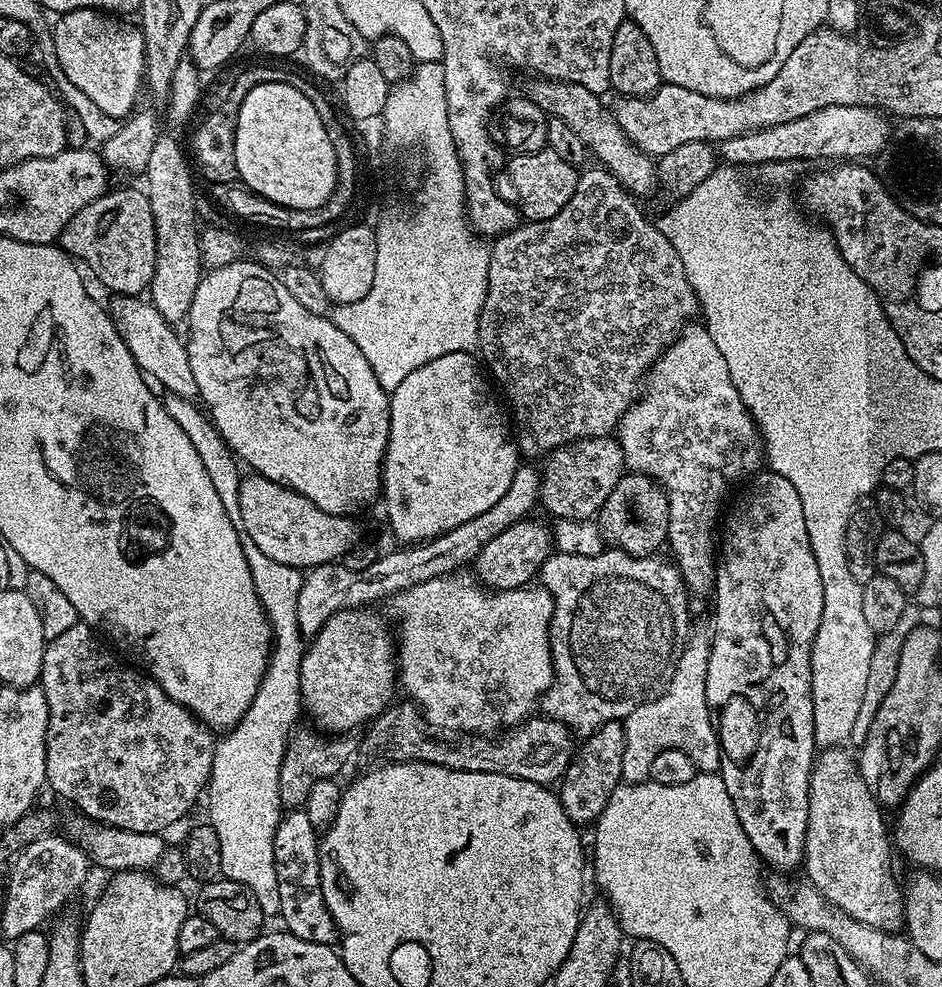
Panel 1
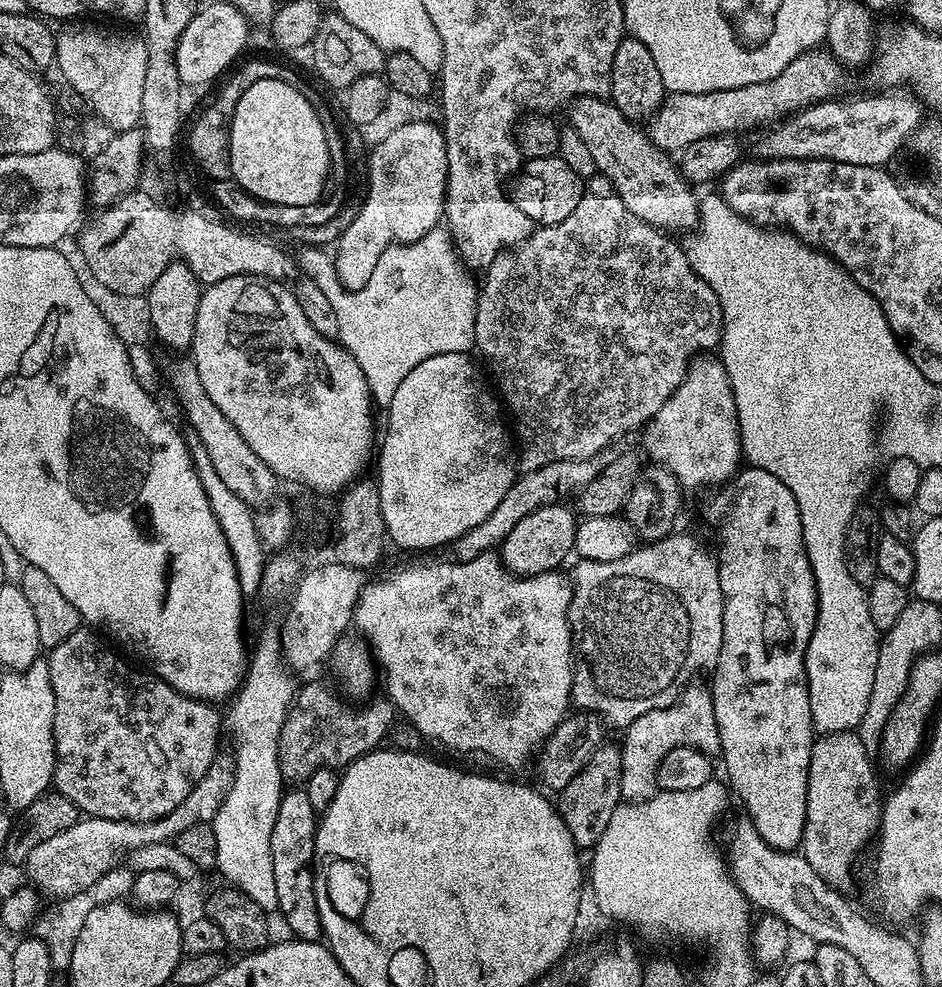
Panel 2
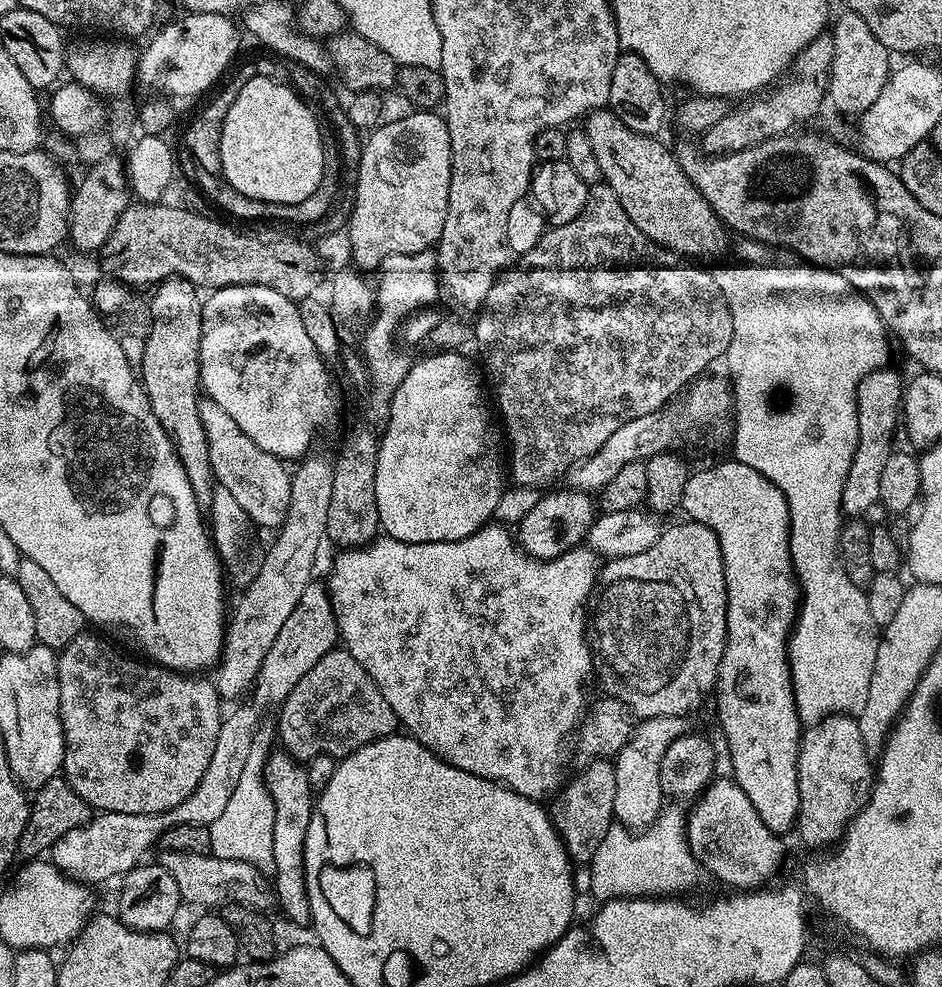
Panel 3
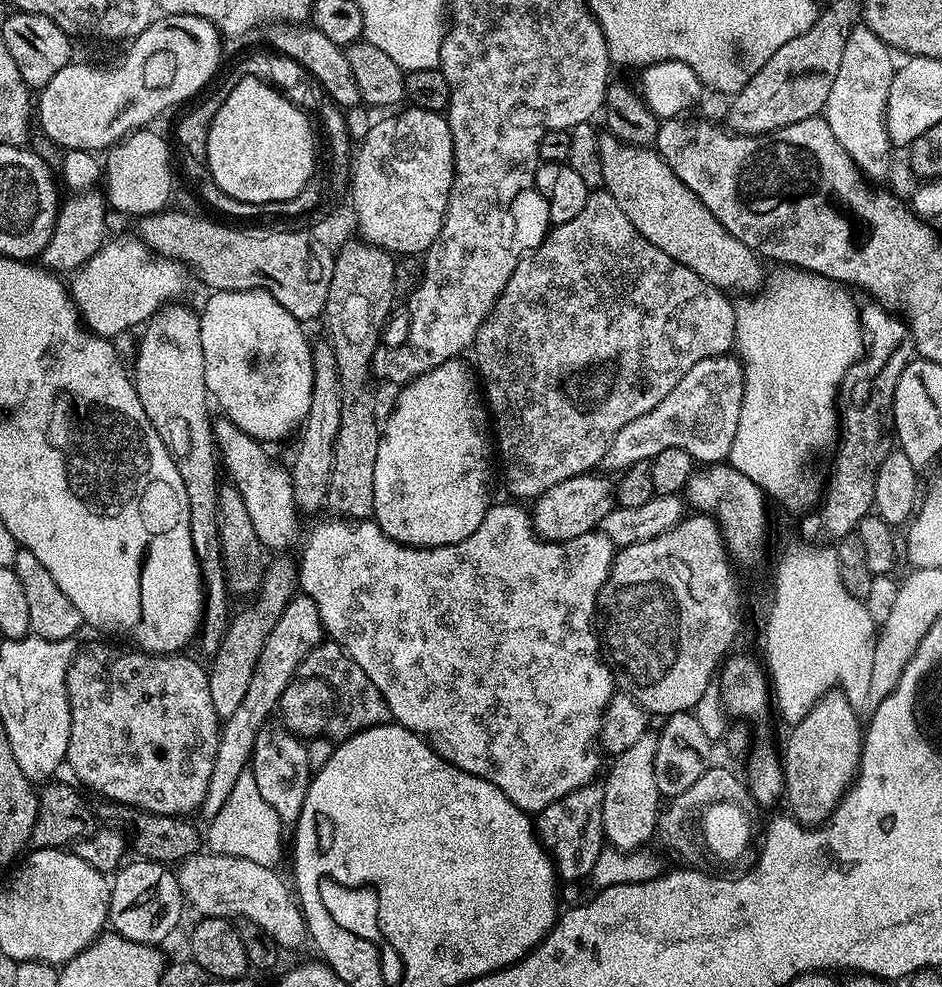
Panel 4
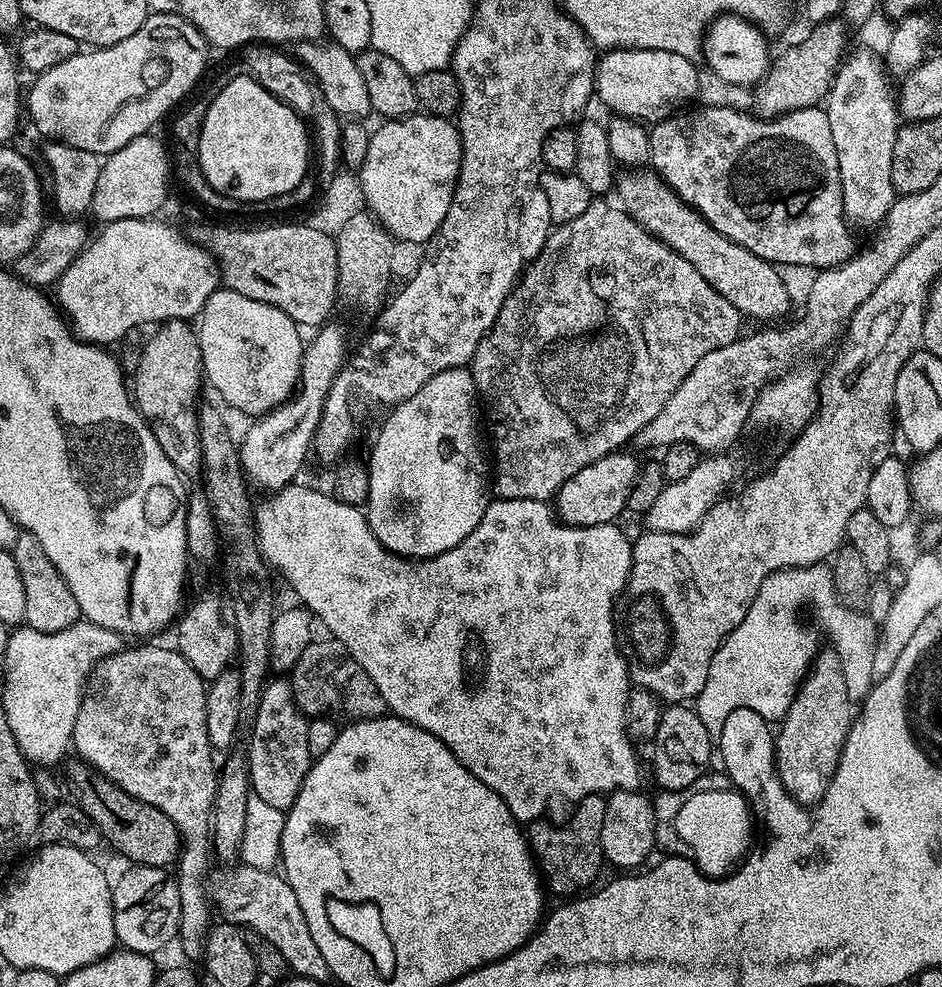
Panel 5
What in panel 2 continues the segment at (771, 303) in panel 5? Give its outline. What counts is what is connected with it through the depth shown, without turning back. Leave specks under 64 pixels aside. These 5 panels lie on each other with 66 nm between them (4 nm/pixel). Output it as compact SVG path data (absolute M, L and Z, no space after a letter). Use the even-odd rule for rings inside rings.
M578 96L567 105L567 108L567 123L574 130L578 130L582 142L586 142L586 146L594 158L597 173L604 176L614 186L618 198L622 198L622 202L626 202L626 208L630 210L630 214L634 214L642 222L668 234L677 234L676 232L684 234L699 225L700 200L692 193L693 185L685 180L677 161L669 153L654 146L654 142L643 127L627 120L622 114L622 110L618 110L611 99L603 96Z

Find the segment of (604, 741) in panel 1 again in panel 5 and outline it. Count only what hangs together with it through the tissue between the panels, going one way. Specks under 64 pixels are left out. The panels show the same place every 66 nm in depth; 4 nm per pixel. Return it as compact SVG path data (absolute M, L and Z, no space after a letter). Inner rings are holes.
M603 795L587 796L571 809L572 817L565 822L564 828L547 824L549 821L544 818L527 825L528 846L551 895L553 892L556 896L564 896L560 898L576 898L601 879L600 867L606 864L602 850L602 822L606 822L607 805Z

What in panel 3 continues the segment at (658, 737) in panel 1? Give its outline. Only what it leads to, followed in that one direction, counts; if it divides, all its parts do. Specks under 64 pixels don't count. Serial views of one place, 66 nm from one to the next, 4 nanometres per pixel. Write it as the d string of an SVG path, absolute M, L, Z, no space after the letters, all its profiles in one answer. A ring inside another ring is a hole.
M655 716L649 720L640 720L639 723L633 727L632 736L626 742L626 746L622 746L620 753L615 756L614 763L616 766L616 773L614 774L614 817L621 825L623 825L623 827L629 830L643 830L649 828L650 825L656 820L657 815L662 808L660 800L663 801L665 799L662 786L658 782L658 770L662 766L662 754L666 754L666 746L670 746L670 742L674 742L674 738L684 735L686 731L686 725L684 725L684 722L686 722L684 716Z

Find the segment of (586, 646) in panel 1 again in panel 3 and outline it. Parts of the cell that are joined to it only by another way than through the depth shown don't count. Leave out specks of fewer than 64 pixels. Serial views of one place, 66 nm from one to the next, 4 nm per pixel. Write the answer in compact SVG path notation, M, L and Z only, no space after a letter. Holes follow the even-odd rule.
M683 522L673 528L665 527L661 531L658 542L650 546L650 550L642 550L642 554L630 554L626 558L617 560L609 559L608 564L599 569L596 587L594 589L594 607L590 612L590 628L596 631L590 640L590 647L594 653L594 680L600 683L601 693L604 696L612 696L618 702L622 702L629 709L633 717L640 720L649 720L655 716L684 716L703 698L711 693L716 686L718 666L722 662L724 647L728 641L728 627L726 626L726 614L728 613L728 599L726 598L726 578L724 577L724 563L722 562L722 550L714 530L710 530L701 524Z

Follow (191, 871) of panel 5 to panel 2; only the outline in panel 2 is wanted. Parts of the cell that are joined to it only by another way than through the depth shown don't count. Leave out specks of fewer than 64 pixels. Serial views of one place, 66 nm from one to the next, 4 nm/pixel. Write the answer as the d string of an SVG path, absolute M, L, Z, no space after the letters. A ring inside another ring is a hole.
M82 626L66 642L58 642L47 653L48 669L50 670L50 686L54 690L54 750L56 751L56 765L52 782L55 791L60 792L70 802L76 804L79 811L85 817L97 816L98 818L110 818L111 820L125 820L134 822L135 820L157 820L174 806L178 806L194 790L197 782L210 770L214 758L218 755L216 748L220 744L220 716L215 712L213 705L206 700L196 700L193 696L182 694L174 690L161 676L153 674L151 671L143 670L139 672L136 668L131 668L124 660L119 660L110 649L104 648L104 644L87 627Z

